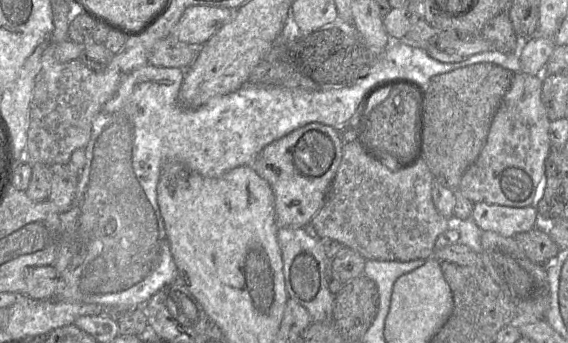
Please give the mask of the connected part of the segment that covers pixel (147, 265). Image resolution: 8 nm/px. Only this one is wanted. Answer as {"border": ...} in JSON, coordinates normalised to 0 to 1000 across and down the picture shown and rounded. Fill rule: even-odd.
{"border":[[[690,120],[646,224],[625,251],[544,265],[437,242],[408,271],[380,280],[340,321],[322,318],[312,300],[326,201],[266,187],[236,201],[217,227],[201,280],[164,350],[158,408],[150,429],[151,475],[141,499],[127,603],[118,618],[106,621],[107,694],[93,770],[106,816],[99,860],[83,872],[176,886],[197,898],[204,927],[213,913],[250,895],[285,837],[312,816],[313,784],[276,586],[276,539],[292,469],[317,469],[359,516],[380,519],[415,487],[444,481],[467,426],[540,362],[563,359],[599,376],[625,329],[641,277],[671,242],[720,230],[748,271],[762,222],[845,181],[871,184],[903,213],[917,207],[912,155],[863,146],[810,181],[780,184],[717,120]]]}

